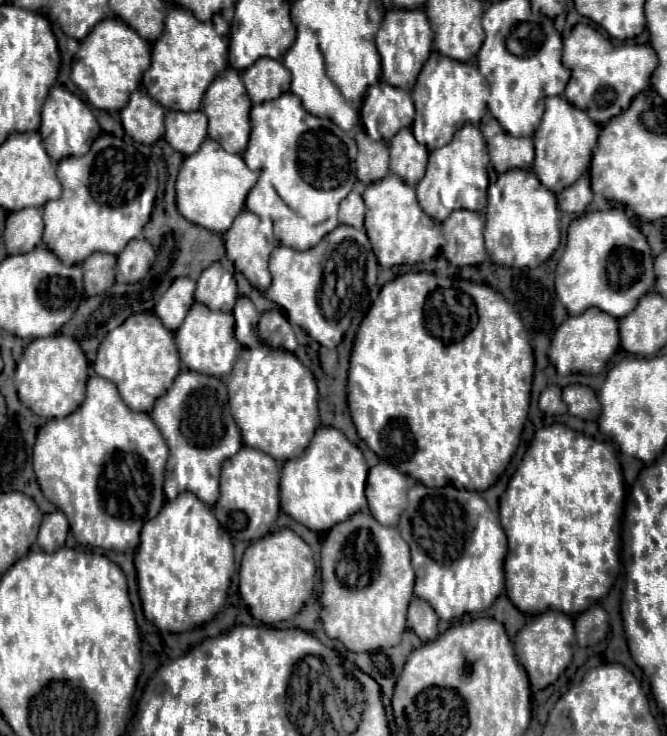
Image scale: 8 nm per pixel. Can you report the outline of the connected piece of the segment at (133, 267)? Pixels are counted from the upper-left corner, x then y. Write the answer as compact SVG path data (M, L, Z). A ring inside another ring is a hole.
M132 239L124 251L118 255L116 281L118 283L136 283L146 277L150 265L154 263L156 253L146 239Z

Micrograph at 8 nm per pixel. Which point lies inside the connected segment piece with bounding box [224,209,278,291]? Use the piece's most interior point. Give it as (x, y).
(247, 246)

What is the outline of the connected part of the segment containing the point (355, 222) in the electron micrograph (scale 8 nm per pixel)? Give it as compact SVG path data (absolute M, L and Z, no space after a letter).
M354 189L340 203L338 221L344 223L344 225L350 225L354 229L362 229L362 225L364 225L364 201L362 201L362 195L360 195L360 189Z

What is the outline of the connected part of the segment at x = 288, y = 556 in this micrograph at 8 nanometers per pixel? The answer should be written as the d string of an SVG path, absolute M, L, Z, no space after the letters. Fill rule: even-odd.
M280 529L250 543L244 551L240 563L240 597L248 605L252 617L262 623L292 619L310 597L314 575L316 565L310 547L292 529Z

